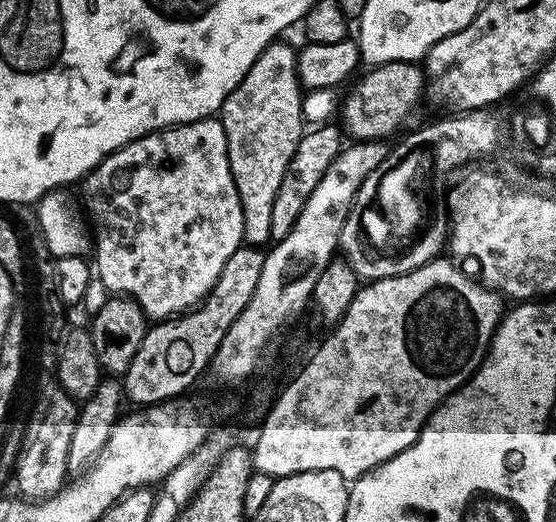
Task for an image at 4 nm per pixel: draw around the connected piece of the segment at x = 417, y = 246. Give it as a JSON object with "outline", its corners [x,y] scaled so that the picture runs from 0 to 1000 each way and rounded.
{"outline":[[[669,331],[656,341],[655,352],[642,364],[628,414],[622,416],[619,437],[613,439],[613,460],[610,464],[610,477],[615,483],[622,481],[619,485],[621,498],[629,504],[642,531],[655,540],[703,533],[705,529],[719,529],[721,525],[741,521],[748,513],[761,510],[764,502],[773,502],[777,496],[790,492],[806,464],[806,425],[800,416],[795,416],[784,420],[773,435],[768,431],[736,467],[725,469],[730,473],[710,494],[700,494],[694,483],[682,483],[682,477],[673,473],[656,448],[651,429],[656,408],[674,393],[680,349],[682,335]]]}

